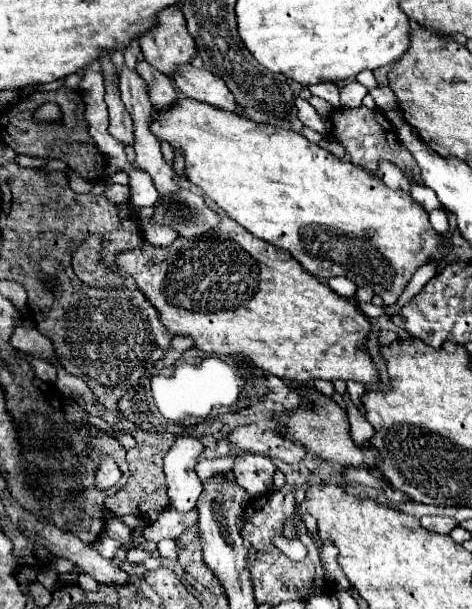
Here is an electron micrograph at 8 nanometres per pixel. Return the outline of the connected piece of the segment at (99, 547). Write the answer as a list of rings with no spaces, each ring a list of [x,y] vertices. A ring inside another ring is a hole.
[[[102,536],[93,542],[94,548],[105,558],[112,560],[120,545],[118,540]]]

